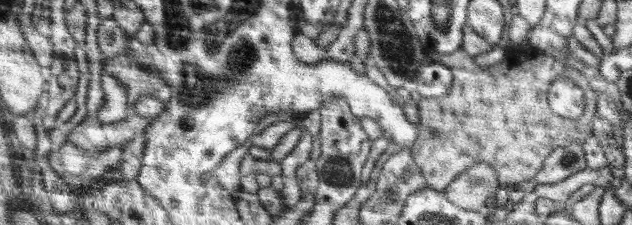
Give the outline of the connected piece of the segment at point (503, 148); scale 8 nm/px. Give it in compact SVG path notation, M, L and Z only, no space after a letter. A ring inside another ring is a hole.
M463 49L449 53L439 54L431 51L428 56L430 62L441 62L451 69L453 74L452 87L447 94L437 98L421 97L418 104L419 120L418 138L411 146L414 160L418 163L429 183L427 186L443 191L459 174L479 161L493 164L497 173L499 186L516 185L519 182L533 180L535 175L545 166L547 158L555 147L567 146L569 143L583 144L585 139L594 136L591 130L591 90L585 82L585 78L571 67L557 62L554 57L546 56L544 52L528 51L517 55L508 52L505 58L489 67L480 67ZM559 76L565 76L572 82L579 82L581 90L586 92L587 110L579 118L566 119L555 113L550 107L549 90L553 82Z

